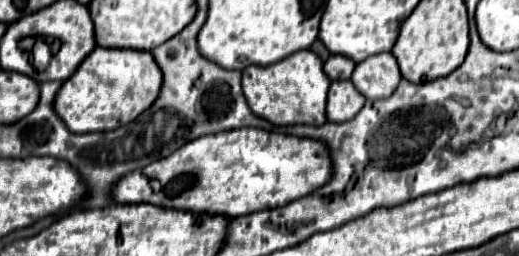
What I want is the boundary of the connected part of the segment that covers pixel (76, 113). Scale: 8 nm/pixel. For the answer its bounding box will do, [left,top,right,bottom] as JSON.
[53,48,161,132]

